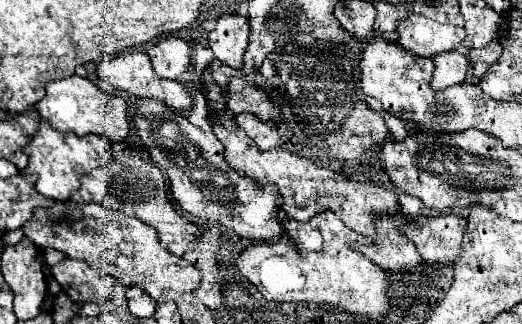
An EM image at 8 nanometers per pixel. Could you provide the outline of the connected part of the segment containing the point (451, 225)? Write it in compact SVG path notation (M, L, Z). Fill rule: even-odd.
M456 214L428 216L422 224L410 222L402 226L402 234L414 242L414 250L430 262L430 266L450 266L446 256L459 256L462 252L462 236L466 232L466 220Z

